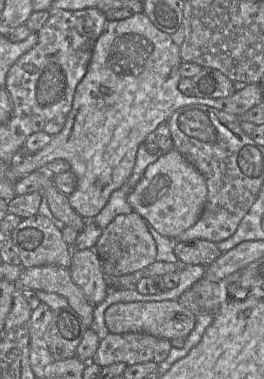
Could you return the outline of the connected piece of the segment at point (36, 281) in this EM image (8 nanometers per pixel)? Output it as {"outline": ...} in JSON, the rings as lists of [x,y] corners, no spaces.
{"outline":[[[56,265],[24,268],[19,277],[18,287],[64,296],[68,305],[81,317],[84,325],[87,328],[91,327],[94,305],[89,302],[83,290],[73,281],[70,269]]]}

